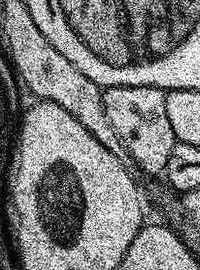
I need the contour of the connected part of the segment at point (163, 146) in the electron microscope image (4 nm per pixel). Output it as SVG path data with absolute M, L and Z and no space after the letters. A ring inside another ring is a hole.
M144 85L107 87L102 92L108 125L116 129L116 137L120 137L120 145L124 145L126 150L126 159L146 175L161 176L165 172L168 156L172 154L172 145L176 141L172 124L168 121L166 97L167 92L162 88Z

